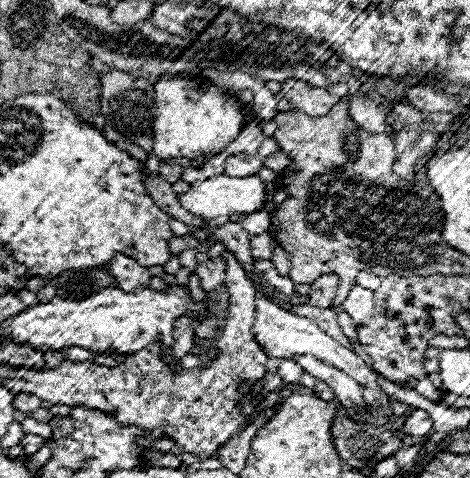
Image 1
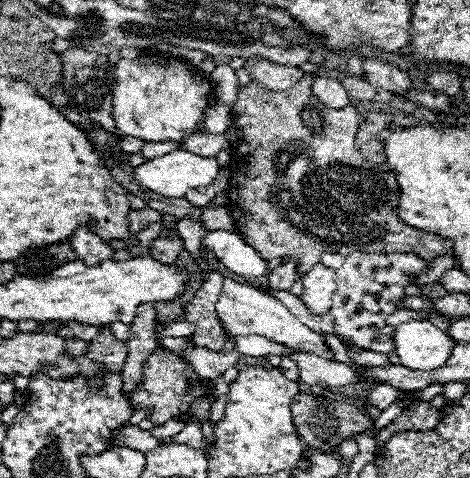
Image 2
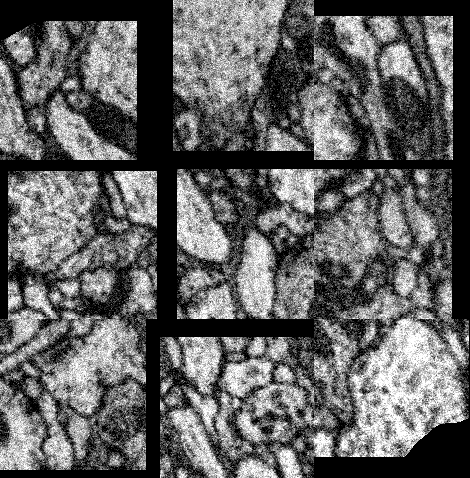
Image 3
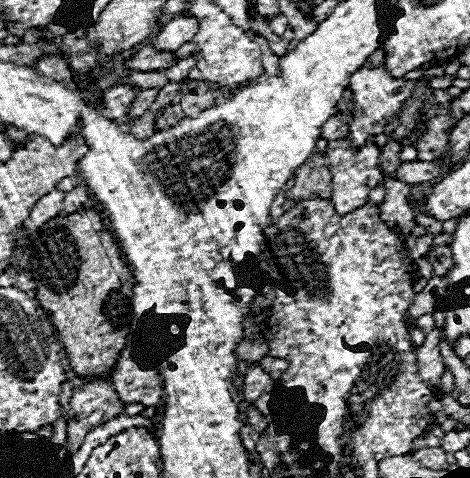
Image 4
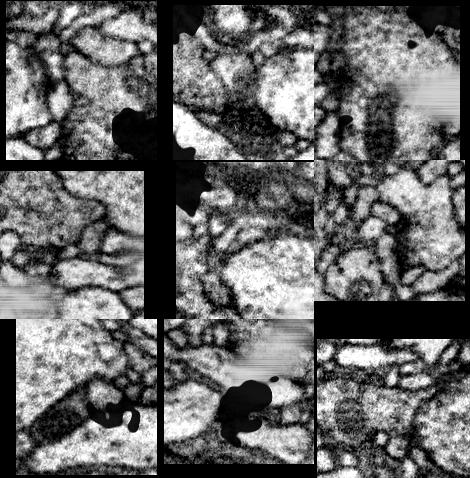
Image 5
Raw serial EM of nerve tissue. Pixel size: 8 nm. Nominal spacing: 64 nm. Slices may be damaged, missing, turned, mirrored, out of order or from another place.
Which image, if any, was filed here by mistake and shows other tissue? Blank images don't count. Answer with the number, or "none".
4

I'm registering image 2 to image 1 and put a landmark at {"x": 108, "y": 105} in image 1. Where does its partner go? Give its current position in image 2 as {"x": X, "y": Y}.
{"x": 69, "y": 81}

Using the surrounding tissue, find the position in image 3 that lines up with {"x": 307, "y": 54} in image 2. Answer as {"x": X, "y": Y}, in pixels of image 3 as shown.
{"x": 426, "y": 235}

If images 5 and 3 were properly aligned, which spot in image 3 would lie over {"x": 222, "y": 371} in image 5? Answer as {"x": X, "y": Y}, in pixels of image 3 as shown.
{"x": 255, "y": 256}

